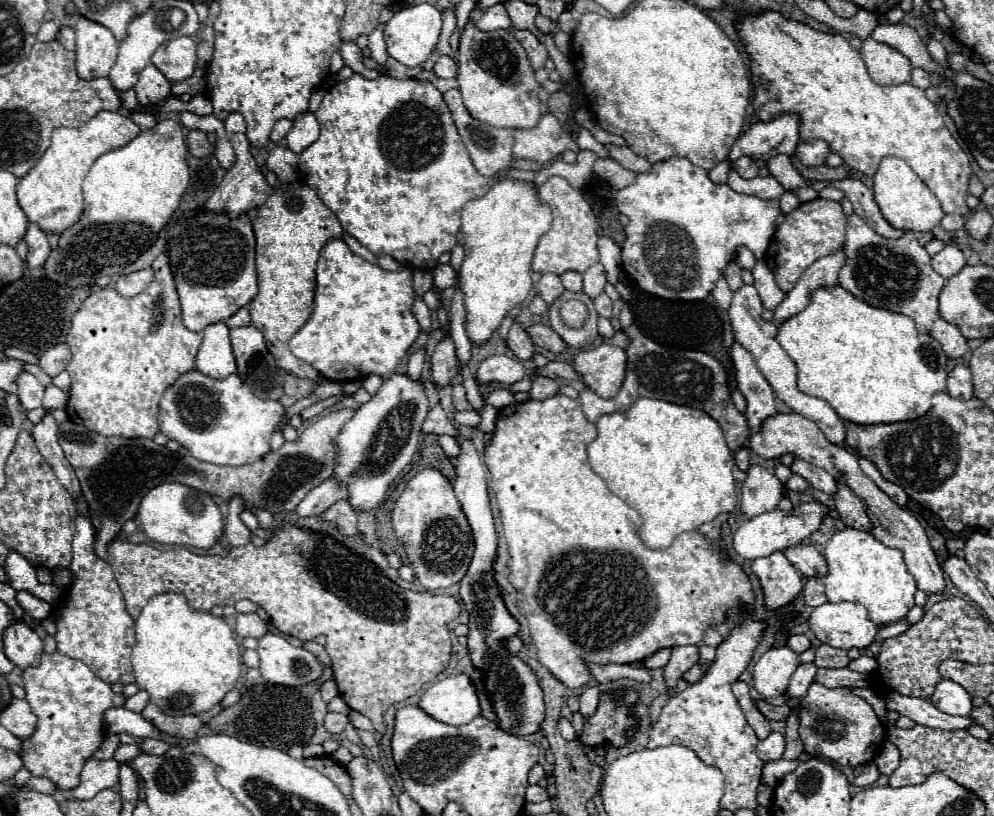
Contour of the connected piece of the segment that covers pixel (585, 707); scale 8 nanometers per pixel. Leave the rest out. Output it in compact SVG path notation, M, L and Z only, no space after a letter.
M598 686L584 688L584 692L580 694L580 712L582 712L582 716L584 718L592 716L596 706L598 706Z

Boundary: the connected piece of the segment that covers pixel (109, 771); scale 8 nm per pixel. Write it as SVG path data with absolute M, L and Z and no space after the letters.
M90 758L84 764L84 770L80 774L80 786L74 790L60 792L58 798L78 798L78 800L90 800L104 788L114 788L118 784L118 768L120 764L110 760L94 760Z

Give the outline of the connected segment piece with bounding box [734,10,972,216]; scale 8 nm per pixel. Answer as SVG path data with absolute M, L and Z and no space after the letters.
M766 10L760 14L746 14L734 24L750 56L750 72L754 84L754 112L762 122L772 122L782 114L796 114L800 118L800 142L824 140L830 152L840 154L840 158L854 170L874 176L878 164L886 156L896 156L904 160L920 180L936 194L944 212L966 214L966 188L968 176L972 174L970 162L958 142L950 136L940 112L924 96L924 90L912 84L882 86L874 82L860 58L858 50L852 50L848 40L840 34L820 32L802 22L788 20L780 12Z

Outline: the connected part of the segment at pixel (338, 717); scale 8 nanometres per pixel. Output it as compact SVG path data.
M330 712L330 714L326 714L326 718L324 718L324 726L326 726L326 730L328 730L330 734L342 734L342 730L346 728L346 724L348 724L348 716L344 716L344 714Z

